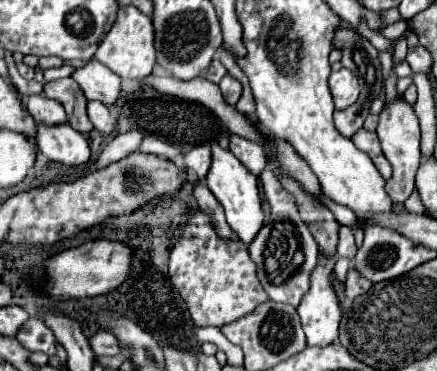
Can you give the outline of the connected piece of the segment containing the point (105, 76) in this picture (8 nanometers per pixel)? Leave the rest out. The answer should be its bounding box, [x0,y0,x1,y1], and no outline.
[73,59,121,107]

